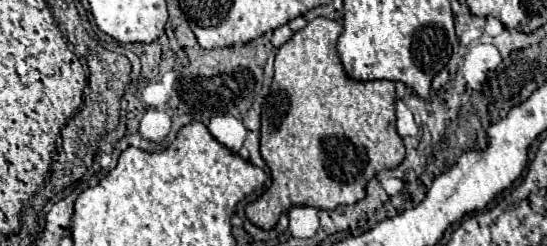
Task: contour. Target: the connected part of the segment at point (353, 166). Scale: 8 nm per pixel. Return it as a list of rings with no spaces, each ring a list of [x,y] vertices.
[[[314,18],[306,28],[278,50],[274,62],[274,82],[262,106],[260,152],[272,172],[272,186],[246,206],[246,216],[260,228],[270,230],[280,214],[292,206],[308,204],[320,210],[334,210],[342,204],[356,204],[364,198],[364,186],[380,170],[398,166],[404,160],[404,142],[396,130],[396,90],[392,80],[360,82],[344,72],[336,50],[342,24],[328,18]]]

